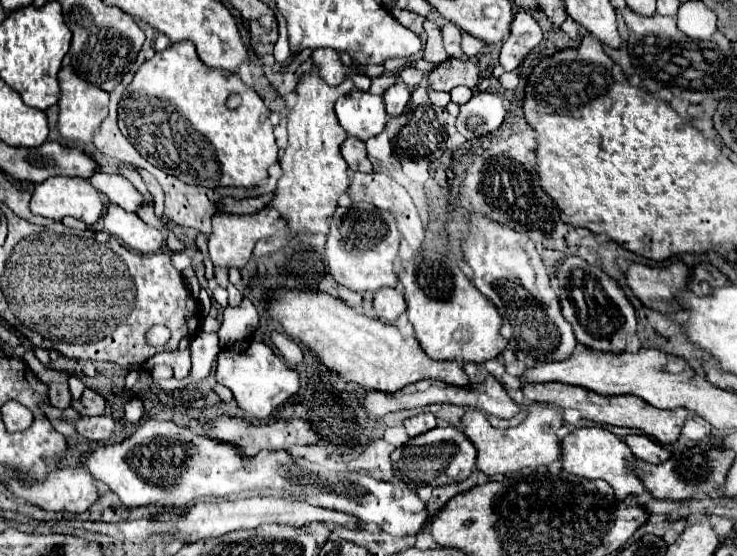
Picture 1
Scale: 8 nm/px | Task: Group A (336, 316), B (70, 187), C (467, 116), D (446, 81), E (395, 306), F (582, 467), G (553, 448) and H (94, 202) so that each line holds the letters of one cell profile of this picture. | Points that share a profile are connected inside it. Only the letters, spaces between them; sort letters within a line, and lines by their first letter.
A
B H
C
D
E
F
G

